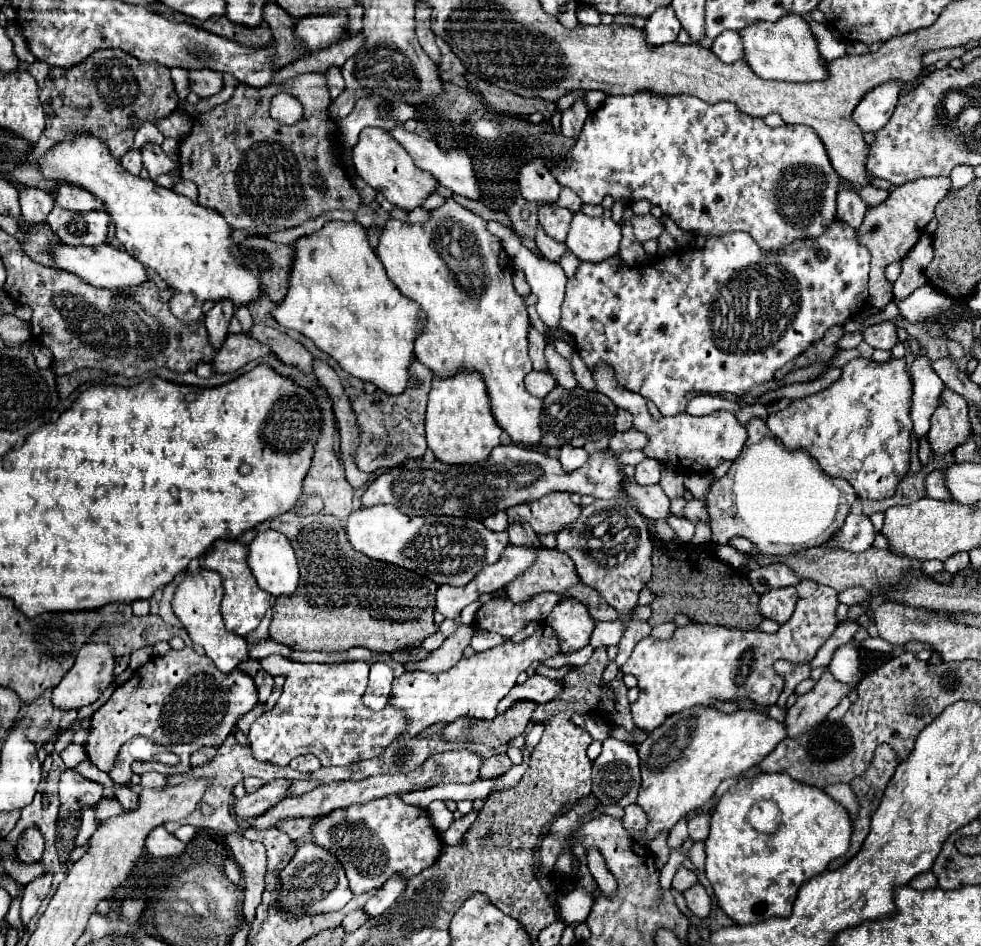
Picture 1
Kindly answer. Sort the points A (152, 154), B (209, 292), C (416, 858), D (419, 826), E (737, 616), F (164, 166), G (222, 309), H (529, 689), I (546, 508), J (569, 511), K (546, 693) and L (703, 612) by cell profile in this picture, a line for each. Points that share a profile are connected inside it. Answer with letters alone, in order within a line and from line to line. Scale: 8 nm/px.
A F
B
C D
E L
G
H K
I J

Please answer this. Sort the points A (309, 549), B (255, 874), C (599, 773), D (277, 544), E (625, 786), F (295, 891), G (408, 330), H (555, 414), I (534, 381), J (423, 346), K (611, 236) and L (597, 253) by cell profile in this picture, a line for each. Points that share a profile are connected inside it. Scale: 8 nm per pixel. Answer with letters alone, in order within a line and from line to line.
A
B
C E
D
F
G
H
I
J
K L

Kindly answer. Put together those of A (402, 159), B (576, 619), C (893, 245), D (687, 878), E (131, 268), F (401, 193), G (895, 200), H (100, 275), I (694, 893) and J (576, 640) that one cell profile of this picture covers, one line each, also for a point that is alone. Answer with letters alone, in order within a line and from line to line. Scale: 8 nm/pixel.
A F
B J
C G
D
E H
I

